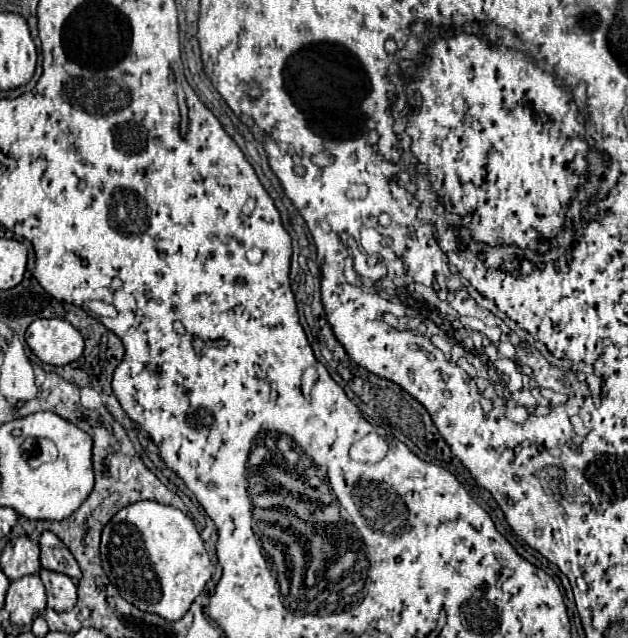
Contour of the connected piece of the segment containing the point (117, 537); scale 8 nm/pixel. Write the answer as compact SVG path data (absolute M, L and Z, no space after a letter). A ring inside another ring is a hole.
M141 500L119 510L103 528L101 536L101 560L107 578L119 588L121 596L137 606L139 610L159 614L169 622L177 622L185 616L193 600L205 592L205 584L213 576L213 566L209 562L205 544L193 524L193 520L179 508L165 506L153 500Z

